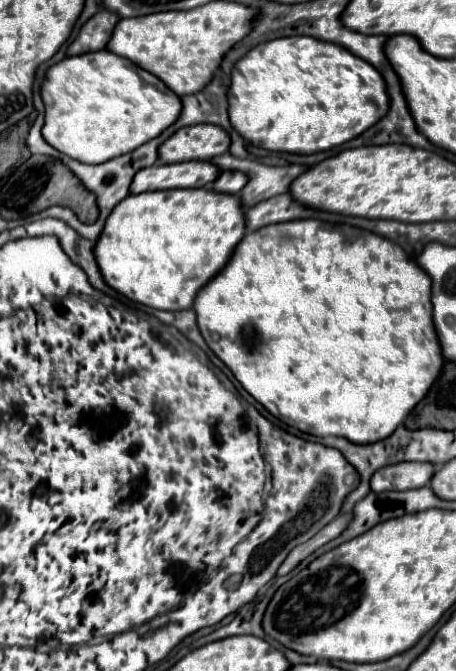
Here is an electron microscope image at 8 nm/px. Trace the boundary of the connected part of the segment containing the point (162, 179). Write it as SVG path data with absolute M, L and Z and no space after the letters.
M179 162L143 168L135 174L131 192L141 194L147 190L169 188L205 188L211 186L221 174L221 168L211 162Z

